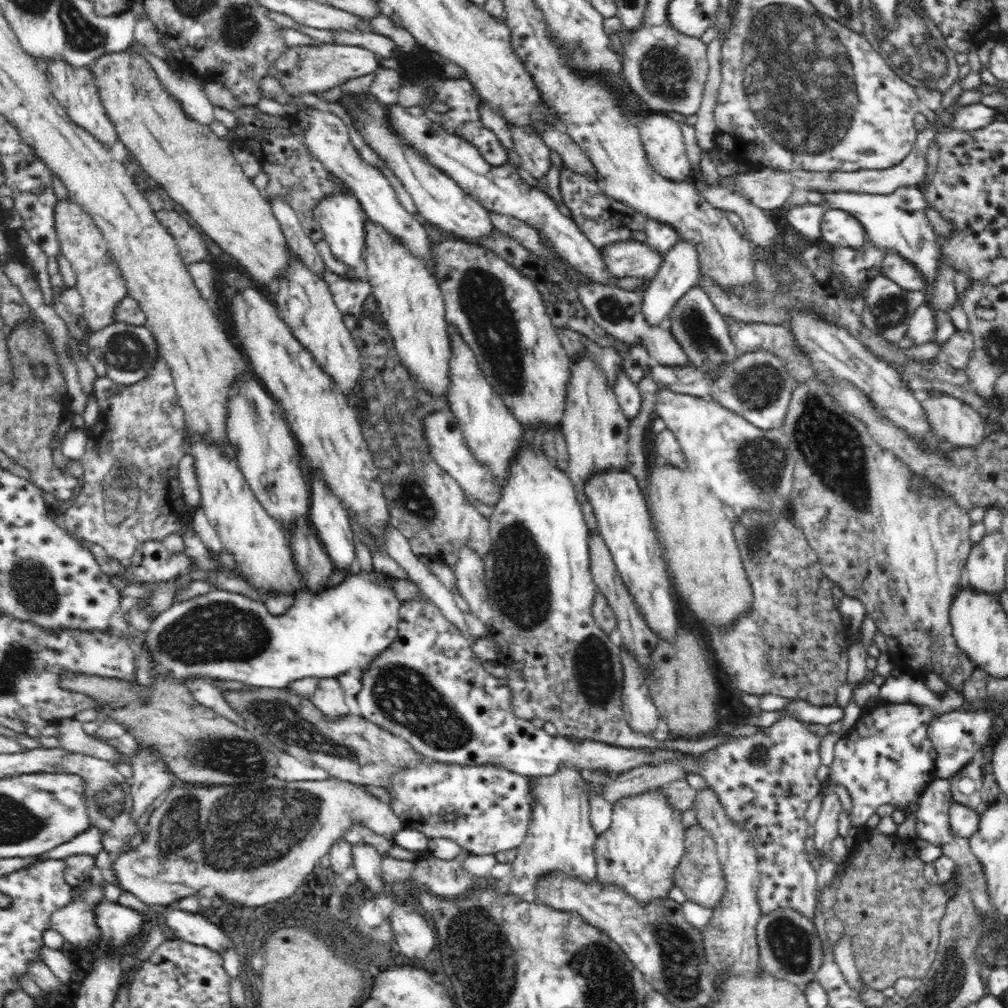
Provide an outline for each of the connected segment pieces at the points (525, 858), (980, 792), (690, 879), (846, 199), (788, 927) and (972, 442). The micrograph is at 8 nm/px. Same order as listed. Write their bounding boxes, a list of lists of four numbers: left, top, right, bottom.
[[508,766,598,900],[949,761,986,811],[674,822,726,909],[822,186,940,288],[756,909,822,988],[921,394,986,449]]

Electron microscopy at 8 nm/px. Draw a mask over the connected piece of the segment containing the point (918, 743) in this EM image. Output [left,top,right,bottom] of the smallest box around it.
[828,703,936,840]

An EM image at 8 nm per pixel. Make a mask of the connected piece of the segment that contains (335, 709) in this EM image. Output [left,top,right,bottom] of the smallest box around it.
[310,678,349,720]

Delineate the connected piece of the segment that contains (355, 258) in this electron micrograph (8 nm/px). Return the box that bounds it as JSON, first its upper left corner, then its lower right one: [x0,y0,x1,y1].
[313,174,367,279]

